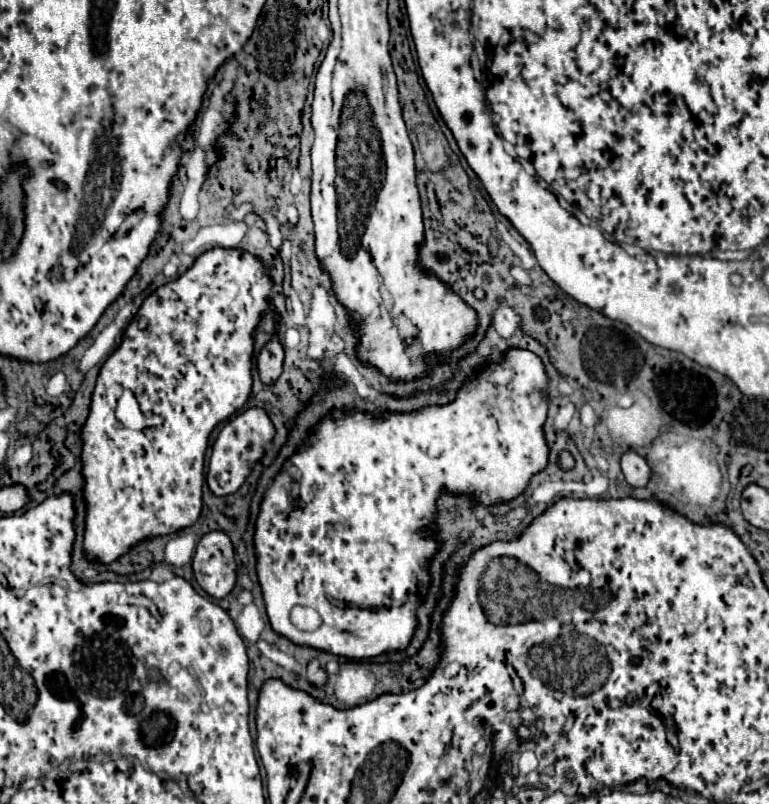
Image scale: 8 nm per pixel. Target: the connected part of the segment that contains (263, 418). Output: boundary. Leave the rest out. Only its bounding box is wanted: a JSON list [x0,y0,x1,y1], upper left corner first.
[206,407,274,495]

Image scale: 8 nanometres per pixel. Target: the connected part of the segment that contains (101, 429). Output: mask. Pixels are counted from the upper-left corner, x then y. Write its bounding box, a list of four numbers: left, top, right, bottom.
[82,247,270,563]

